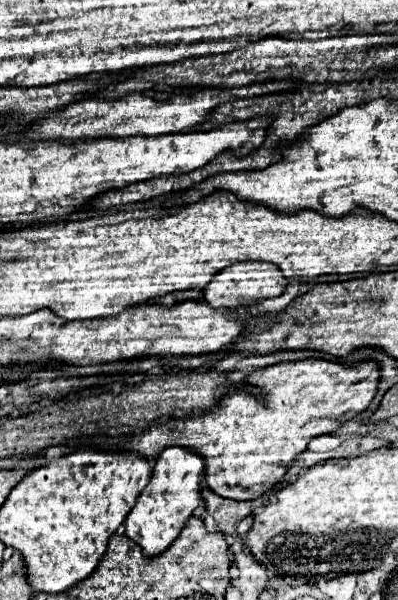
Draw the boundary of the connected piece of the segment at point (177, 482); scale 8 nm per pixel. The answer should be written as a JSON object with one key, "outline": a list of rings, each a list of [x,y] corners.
{"outline":[[[166,447],[158,455],[150,483],[138,495],[134,509],[128,513],[124,521],[126,527],[124,533],[130,535],[132,541],[136,541],[148,557],[162,553],[178,537],[184,523],[198,507],[202,471],[204,471],[204,459],[192,449]]]}

